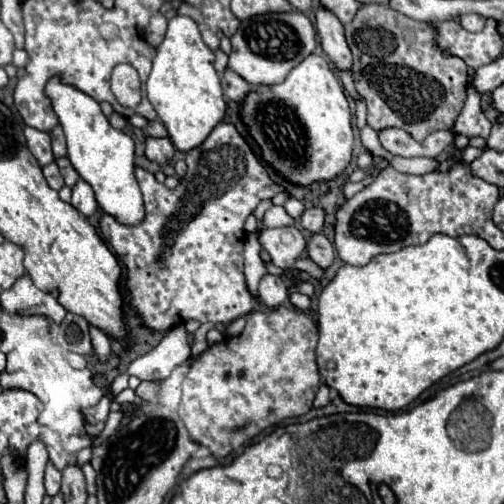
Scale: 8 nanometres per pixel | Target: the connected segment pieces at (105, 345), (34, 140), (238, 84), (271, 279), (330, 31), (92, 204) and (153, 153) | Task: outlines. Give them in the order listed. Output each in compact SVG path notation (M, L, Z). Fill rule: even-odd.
M89 326L89 336L91 336L91 344L93 344L93 350L99 356L99 360L107 360L107 354L111 350L109 348L109 336L95 326Z
M25 128L25 138L27 138L27 148L37 158L39 166L47 166L55 160L53 152L51 152L51 138L47 132L41 132L35 128Z
M229 68L221 74L221 86L223 86L223 94L235 102L241 102L249 92L249 84Z
M265 274L259 284L259 298L265 306L277 308L287 300L287 284L281 280L281 276Z
M319 6L315 10L315 28L319 32L321 48L325 50L329 60L333 60L337 64L337 68L341 68L341 70L351 70L351 62L353 62L351 50L345 42L343 24L339 22L339 18L333 12L329 12L327 8Z
M79 180L75 186L73 186L73 198L71 198L71 204L83 214L83 216L93 216L97 212L97 200L95 200L95 194L93 194L93 188L85 182L85 180Z
M149 136L145 142L145 156L149 160L159 162L159 164L169 164L175 156L175 146L169 136L165 136L165 138L151 138Z

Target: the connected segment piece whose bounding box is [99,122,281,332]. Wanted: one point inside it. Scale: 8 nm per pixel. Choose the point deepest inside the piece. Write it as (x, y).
(190, 266)

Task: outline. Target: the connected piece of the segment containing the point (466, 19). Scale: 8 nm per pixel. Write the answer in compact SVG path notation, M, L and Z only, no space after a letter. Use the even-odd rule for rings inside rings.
M463 14L459 16L459 24L469 32L479 32L485 26L485 18L479 14Z

